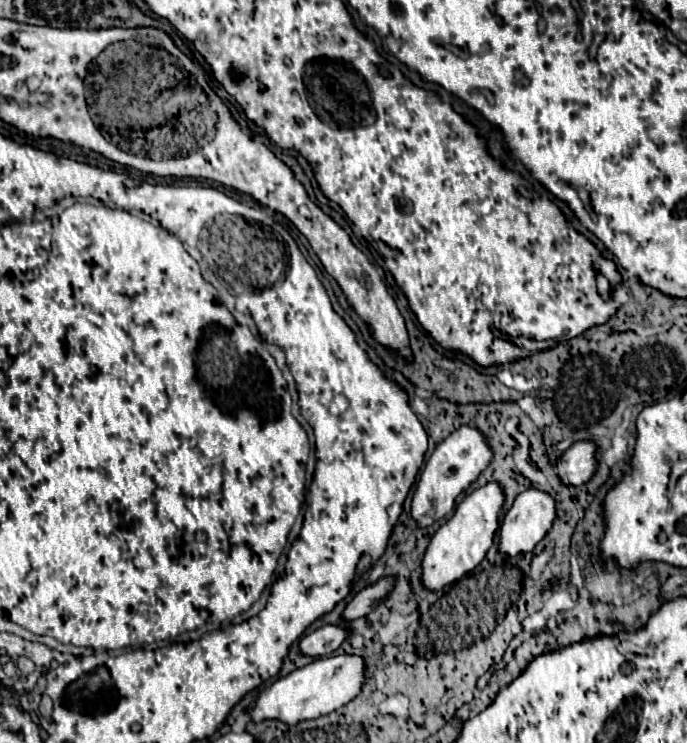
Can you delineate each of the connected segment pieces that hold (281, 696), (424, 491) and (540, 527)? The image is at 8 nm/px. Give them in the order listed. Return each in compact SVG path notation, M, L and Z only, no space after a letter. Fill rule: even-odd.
M340 654L332 658L318 658L284 678L278 678L272 686L260 692L256 706L250 710L254 722L278 718L286 724L296 724L300 720L318 718L322 714L334 712L354 700L364 688L366 660L358 654Z
M464 424L462 428L454 430L430 456L430 460L424 464L424 470L420 474L420 482L416 484L416 492L412 498L412 516L420 526L430 526L438 518L446 516L454 506L456 498L466 492L478 476L490 466L494 458L494 450L488 444L488 438L478 428L470 428L470 424Z
M530 488L526 492L518 494L512 508L506 512L506 516L502 518L502 524L500 524L500 550L506 556L530 552L548 534L554 518L556 518L556 502L548 492Z

